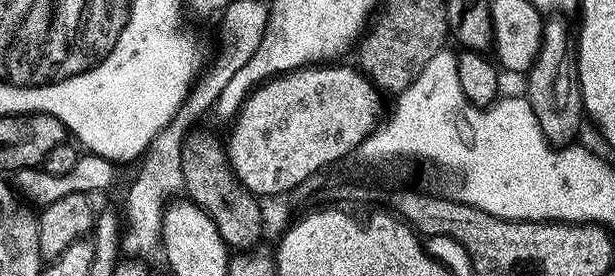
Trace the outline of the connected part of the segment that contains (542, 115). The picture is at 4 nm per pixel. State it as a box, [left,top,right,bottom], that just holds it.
[525,16,584,146]

